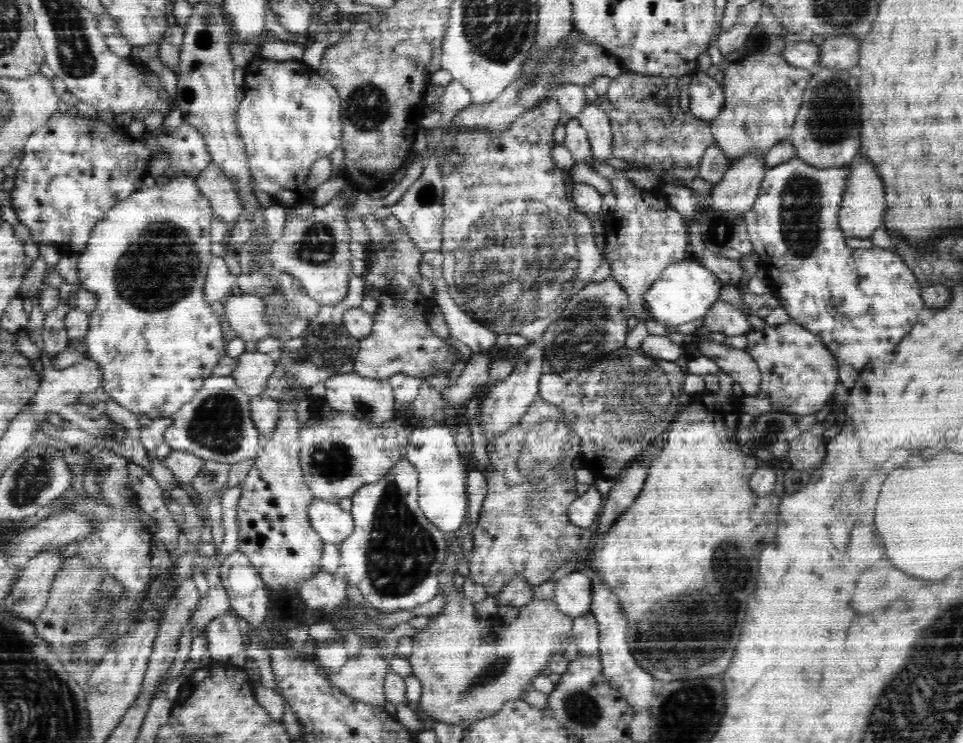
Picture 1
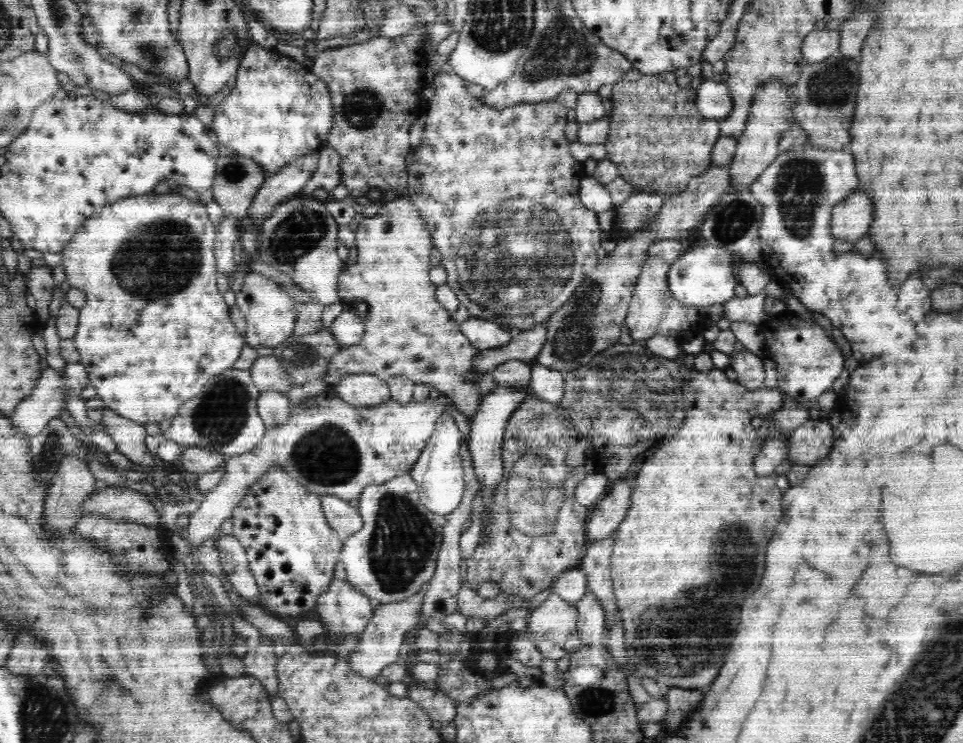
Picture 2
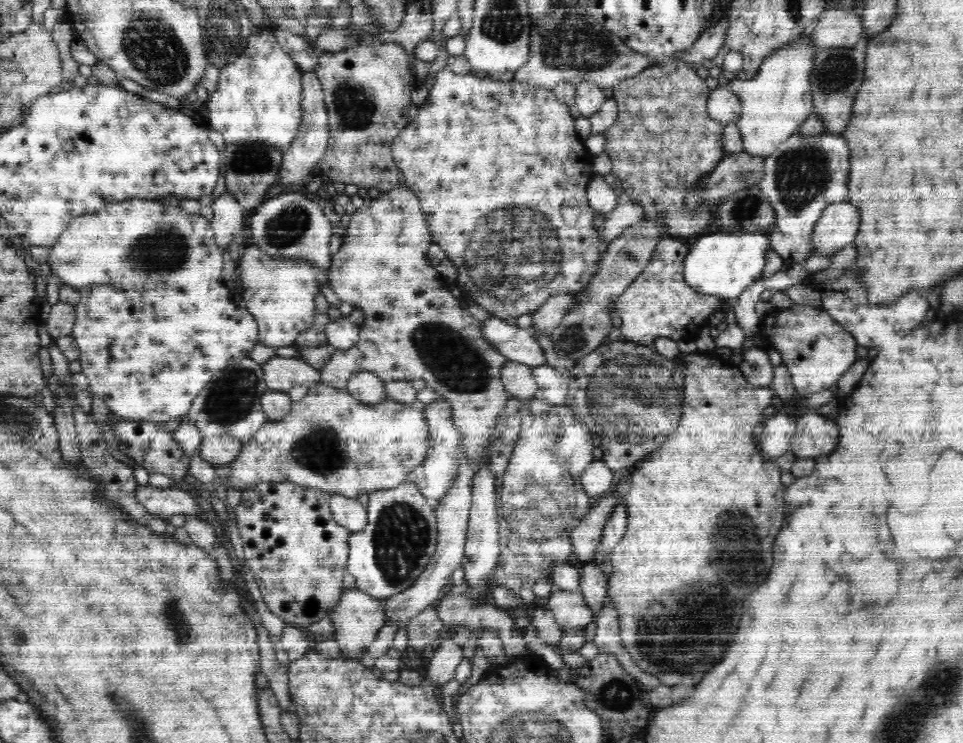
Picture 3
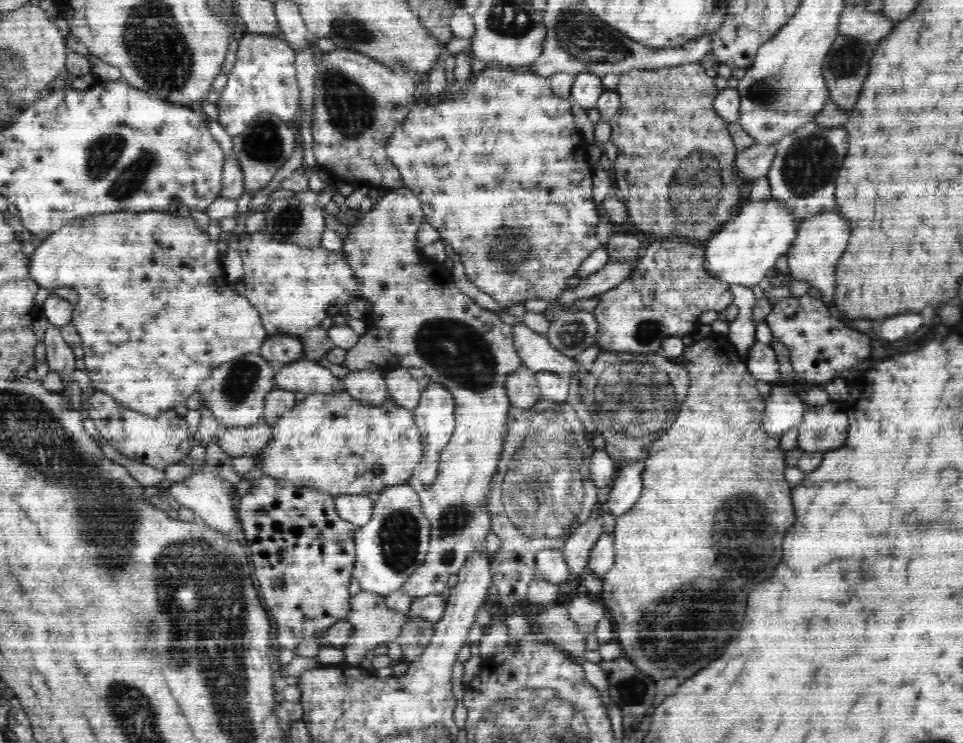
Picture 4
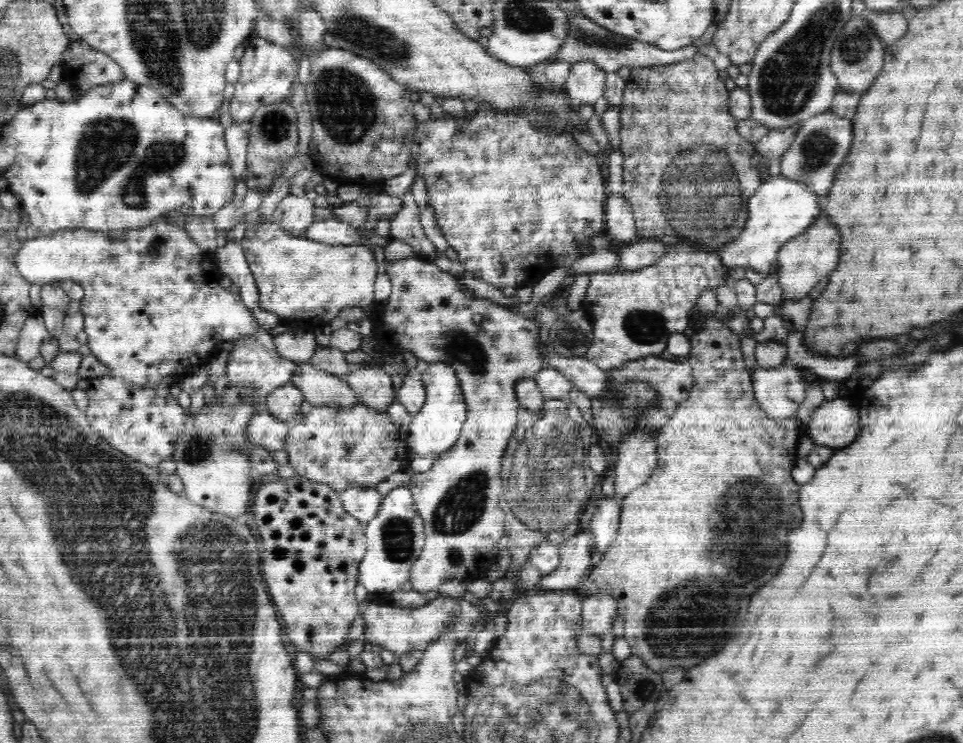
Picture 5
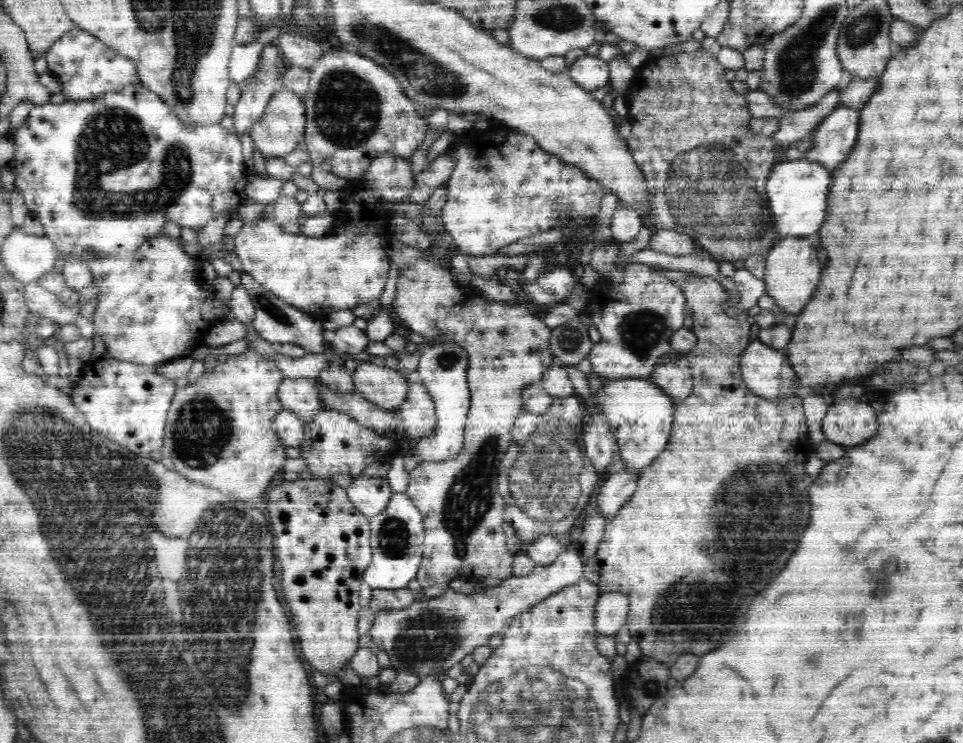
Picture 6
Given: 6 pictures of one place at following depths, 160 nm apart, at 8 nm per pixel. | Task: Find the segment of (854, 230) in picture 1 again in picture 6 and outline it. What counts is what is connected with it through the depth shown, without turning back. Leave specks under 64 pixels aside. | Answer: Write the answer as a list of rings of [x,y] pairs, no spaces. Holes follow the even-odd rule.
[[[808,237],[780,238],[769,250],[765,261],[765,294],[774,299],[775,306],[786,314],[797,316],[812,298],[814,290],[818,288],[818,280],[822,276],[822,262],[820,262],[820,248]]]

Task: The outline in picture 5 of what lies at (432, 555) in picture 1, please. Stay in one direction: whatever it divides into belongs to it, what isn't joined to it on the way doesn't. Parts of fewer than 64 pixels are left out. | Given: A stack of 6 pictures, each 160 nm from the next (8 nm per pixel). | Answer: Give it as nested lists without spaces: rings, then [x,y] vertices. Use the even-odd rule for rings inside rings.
[[[409,487],[392,489],[383,497],[376,516],[365,525],[367,549],[358,567],[357,584],[362,585],[372,597],[400,589],[400,585],[409,579],[414,562],[422,554],[424,530],[422,517],[418,514]]]

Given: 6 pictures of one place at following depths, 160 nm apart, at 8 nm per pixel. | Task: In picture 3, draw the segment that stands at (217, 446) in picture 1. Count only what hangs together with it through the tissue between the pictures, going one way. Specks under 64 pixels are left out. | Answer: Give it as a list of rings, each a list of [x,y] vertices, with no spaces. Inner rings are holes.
[[[248,357],[236,359],[233,363],[226,366],[226,368],[217,371],[213,379],[204,386],[204,390],[193,400],[190,410],[187,412],[188,420],[200,431],[203,438],[222,436],[225,433],[227,436],[240,437],[242,441],[247,442],[268,421],[266,413],[261,407],[262,395],[267,390],[261,364],[254,362]]]

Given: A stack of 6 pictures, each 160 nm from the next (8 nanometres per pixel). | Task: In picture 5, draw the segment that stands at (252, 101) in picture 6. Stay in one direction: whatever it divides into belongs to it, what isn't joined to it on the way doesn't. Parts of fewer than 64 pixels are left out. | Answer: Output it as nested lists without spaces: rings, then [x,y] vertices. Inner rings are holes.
[[[242,121],[240,124],[232,122],[225,129],[226,145],[229,146],[229,156],[233,162],[233,176],[238,182],[244,182],[244,171],[248,170],[247,164],[247,146],[248,134],[250,128],[249,121]]]

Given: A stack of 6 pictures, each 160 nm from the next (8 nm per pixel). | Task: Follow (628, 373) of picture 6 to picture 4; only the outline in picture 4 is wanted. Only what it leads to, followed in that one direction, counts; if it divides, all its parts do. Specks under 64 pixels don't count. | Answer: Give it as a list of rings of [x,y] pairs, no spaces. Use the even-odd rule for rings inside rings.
[[[655,240],[645,244],[642,251],[642,255],[639,258],[633,274],[620,284],[616,288],[608,289],[606,292],[602,292],[596,298],[596,305],[594,316],[598,321],[598,332],[595,333],[595,342],[601,346],[600,353],[602,354],[606,351],[614,351],[617,354],[650,354],[660,351],[661,342],[668,338],[669,336],[683,337],[684,335],[689,335],[693,332],[695,328],[699,325],[700,314],[704,314],[706,310],[716,310],[717,313],[722,312],[733,303],[733,294],[730,288],[729,282],[722,282],[721,278],[714,277],[714,274],[709,274],[704,267],[704,260],[706,260],[705,249],[698,246],[693,246],[690,243],[684,243],[678,240]]]

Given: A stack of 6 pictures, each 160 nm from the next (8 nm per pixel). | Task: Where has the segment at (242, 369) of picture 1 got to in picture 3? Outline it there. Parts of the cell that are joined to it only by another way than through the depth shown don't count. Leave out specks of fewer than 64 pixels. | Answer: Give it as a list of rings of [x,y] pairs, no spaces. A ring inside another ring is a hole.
[[[272,357],[261,367],[266,386],[270,391],[287,391],[295,384],[310,388],[320,384],[319,370],[312,368],[307,362],[296,360],[295,357]]]

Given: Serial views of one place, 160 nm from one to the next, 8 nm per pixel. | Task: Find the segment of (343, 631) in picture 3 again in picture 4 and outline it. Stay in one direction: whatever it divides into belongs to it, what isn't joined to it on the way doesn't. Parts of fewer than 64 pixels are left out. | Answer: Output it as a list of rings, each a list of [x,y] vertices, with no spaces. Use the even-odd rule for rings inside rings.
[[[361,590],[352,597],[350,601],[350,612],[345,620],[350,622],[354,632],[352,632],[352,637],[348,639],[348,642],[341,648],[344,652],[344,662],[352,666],[358,666],[364,660],[369,650],[375,650],[374,646],[378,646],[378,644],[384,645],[384,642],[390,642],[394,638],[401,637],[401,632],[408,625],[406,616],[388,610],[384,606],[384,603],[384,597],[382,595],[364,590]]]

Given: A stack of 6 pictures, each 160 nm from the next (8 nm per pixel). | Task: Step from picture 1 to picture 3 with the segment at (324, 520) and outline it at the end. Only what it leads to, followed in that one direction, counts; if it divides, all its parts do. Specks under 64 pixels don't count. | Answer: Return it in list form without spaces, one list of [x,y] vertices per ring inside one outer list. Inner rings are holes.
[[[338,493],[329,495],[329,507],[334,520],[350,532],[360,532],[367,525],[367,512],[358,499],[350,498]]]

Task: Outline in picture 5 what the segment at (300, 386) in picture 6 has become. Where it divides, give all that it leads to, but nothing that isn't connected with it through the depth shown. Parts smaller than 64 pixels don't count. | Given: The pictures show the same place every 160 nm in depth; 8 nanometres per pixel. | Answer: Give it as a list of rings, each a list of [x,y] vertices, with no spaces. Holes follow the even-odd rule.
[[[288,382],[266,396],[266,408],[269,408],[272,416],[291,421],[300,413],[300,405],[304,399],[303,392]]]

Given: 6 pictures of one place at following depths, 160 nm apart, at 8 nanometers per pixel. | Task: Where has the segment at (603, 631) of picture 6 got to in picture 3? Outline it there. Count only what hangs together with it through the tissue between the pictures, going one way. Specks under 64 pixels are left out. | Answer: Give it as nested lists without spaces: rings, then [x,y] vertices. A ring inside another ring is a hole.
[[[554,589],[545,605],[557,624],[561,627],[562,636],[574,635],[594,621],[593,610],[586,606],[579,590],[566,592]]]

